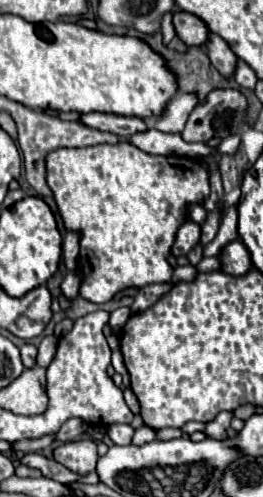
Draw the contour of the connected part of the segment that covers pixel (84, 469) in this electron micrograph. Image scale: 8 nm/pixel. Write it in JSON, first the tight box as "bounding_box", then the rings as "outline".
{"bounding_box":[53,440,97,476],"outline":[[[75,440],[59,444],[53,450],[53,460],[69,468],[71,472],[85,476],[95,470],[97,464],[97,444],[93,440]]]}

